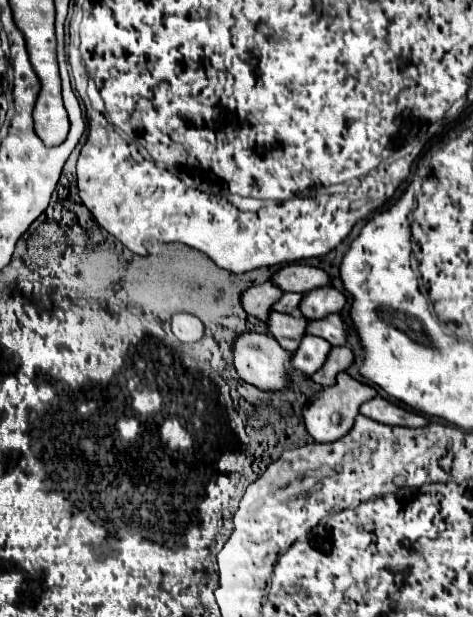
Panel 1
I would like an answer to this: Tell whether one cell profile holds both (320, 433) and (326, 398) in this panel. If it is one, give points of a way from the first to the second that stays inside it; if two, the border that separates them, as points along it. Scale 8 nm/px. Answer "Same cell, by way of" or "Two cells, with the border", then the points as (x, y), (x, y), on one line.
Same cell, by way of (325, 416)

